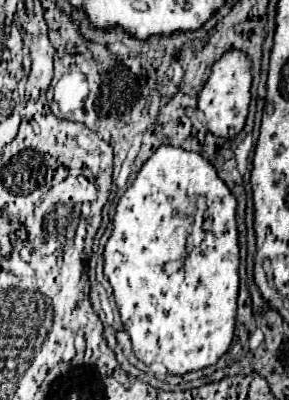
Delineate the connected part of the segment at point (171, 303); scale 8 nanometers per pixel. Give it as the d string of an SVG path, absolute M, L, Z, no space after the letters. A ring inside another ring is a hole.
M159 147L141 167L133 185L123 193L115 211L115 227L105 245L105 277L113 287L113 297L121 313L123 327L133 343L135 357L145 363L163 363L171 375L185 375L191 371L215 365L229 349L235 331L237 291L239 291L239 245L237 245L237 199L219 179L217 171L199 153L183 151L181 147ZM195 197L207 199L207 213L203 221L205 239L191 251L181 267L167 271L167 265L181 261L185 241L191 233Z

